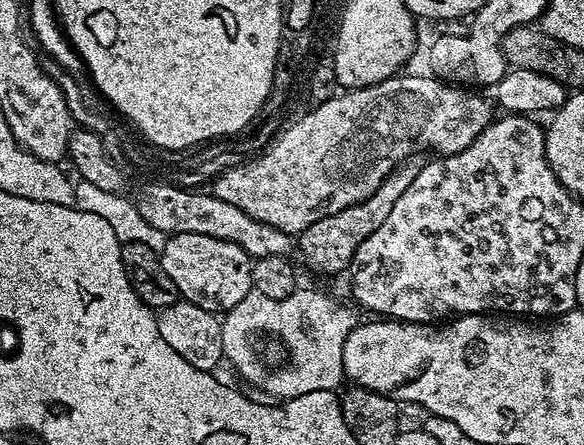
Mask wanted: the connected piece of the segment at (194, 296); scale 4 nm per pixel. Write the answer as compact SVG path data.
M172 233L166 238L162 252L159 254L161 263L165 263L165 272L172 277L173 283L177 283L177 291L180 298L184 301L191 301L197 307L201 307L205 311L216 315L223 315L228 309L234 308L237 303L241 302L241 299L245 298L245 295L251 288L251 263L253 258L247 254L240 245L237 243L229 243L225 239L215 239L213 235L193 235L192 233Z

